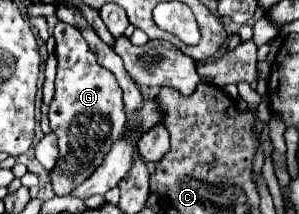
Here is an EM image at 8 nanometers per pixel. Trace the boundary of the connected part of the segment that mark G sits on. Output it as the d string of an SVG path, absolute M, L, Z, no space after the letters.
M57 22L53 28L55 36L55 56L57 56L57 78L55 78L55 96L49 104L49 122L51 130L57 134L59 160L49 172L49 180L55 196L65 196L73 192L87 176L101 164L109 144L121 136L125 124L125 110L121 88L115 76L97 64L97 58L89 52L85 38L77 28Z

